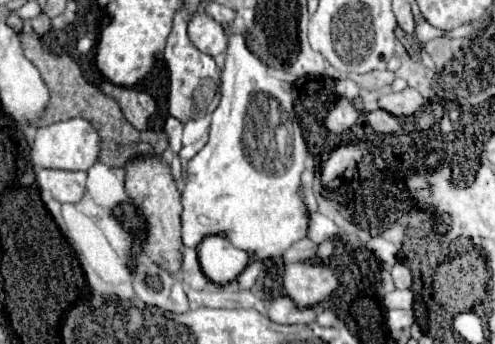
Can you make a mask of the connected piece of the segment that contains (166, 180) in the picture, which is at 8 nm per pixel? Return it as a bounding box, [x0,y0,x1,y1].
[124,155,182,273]

